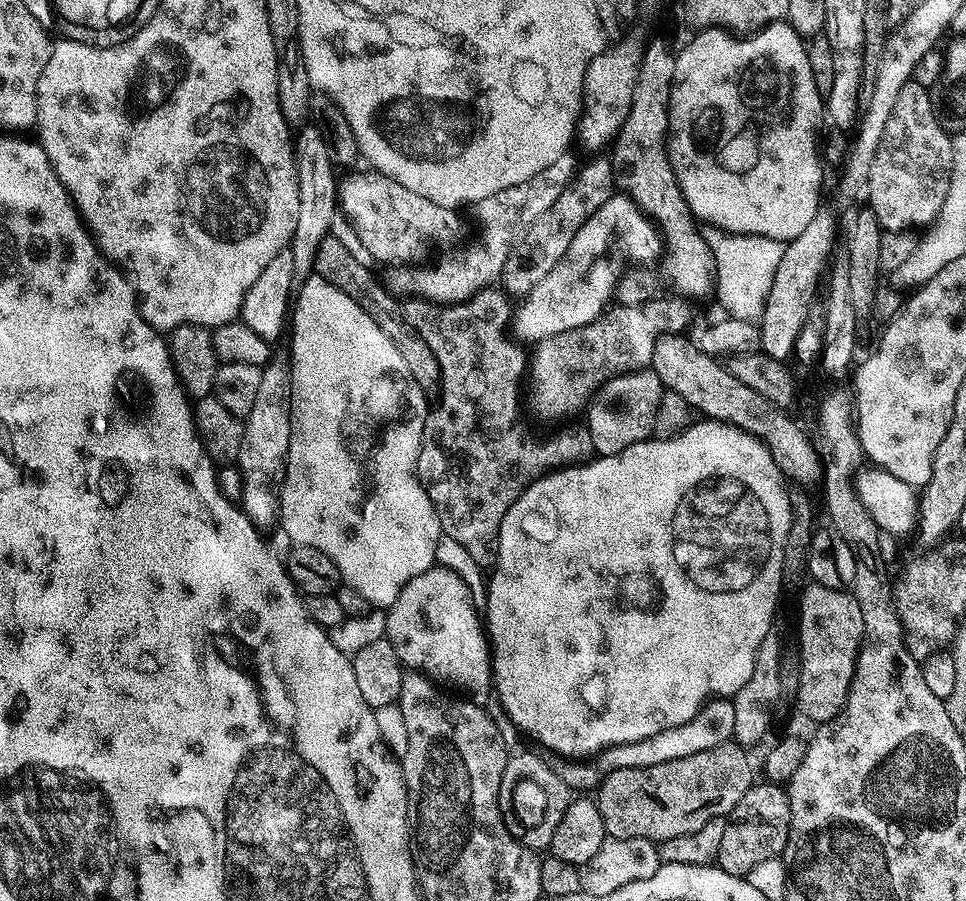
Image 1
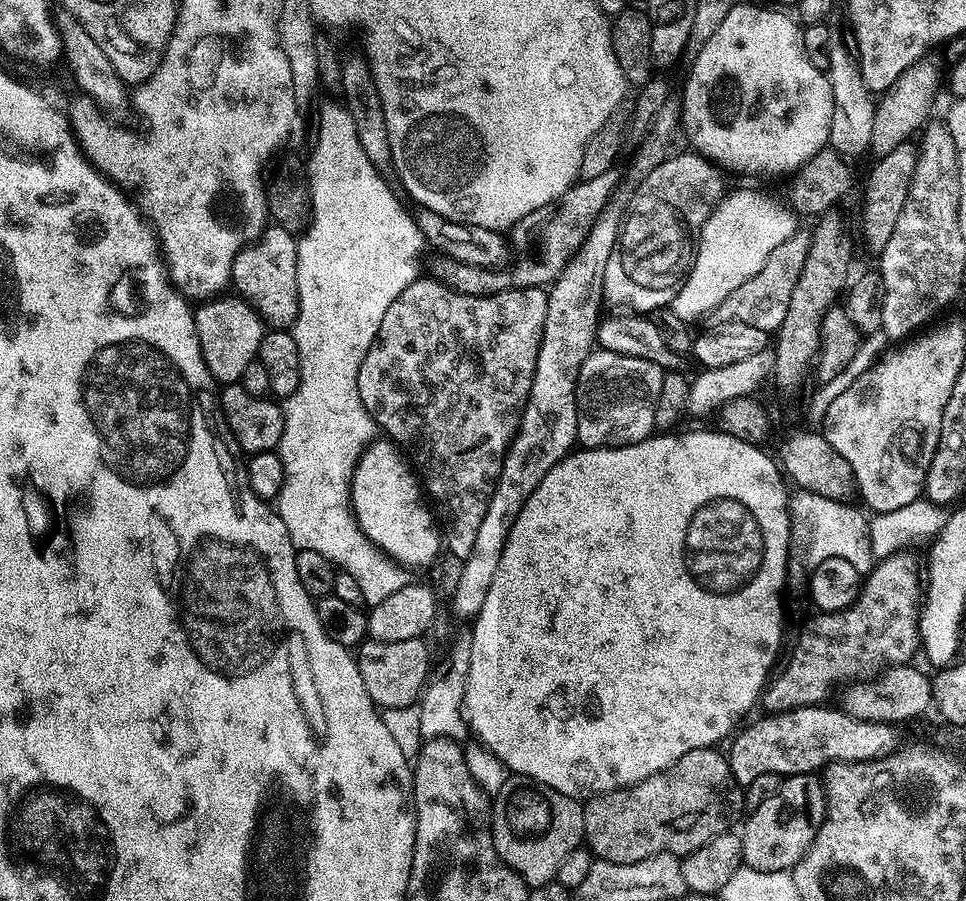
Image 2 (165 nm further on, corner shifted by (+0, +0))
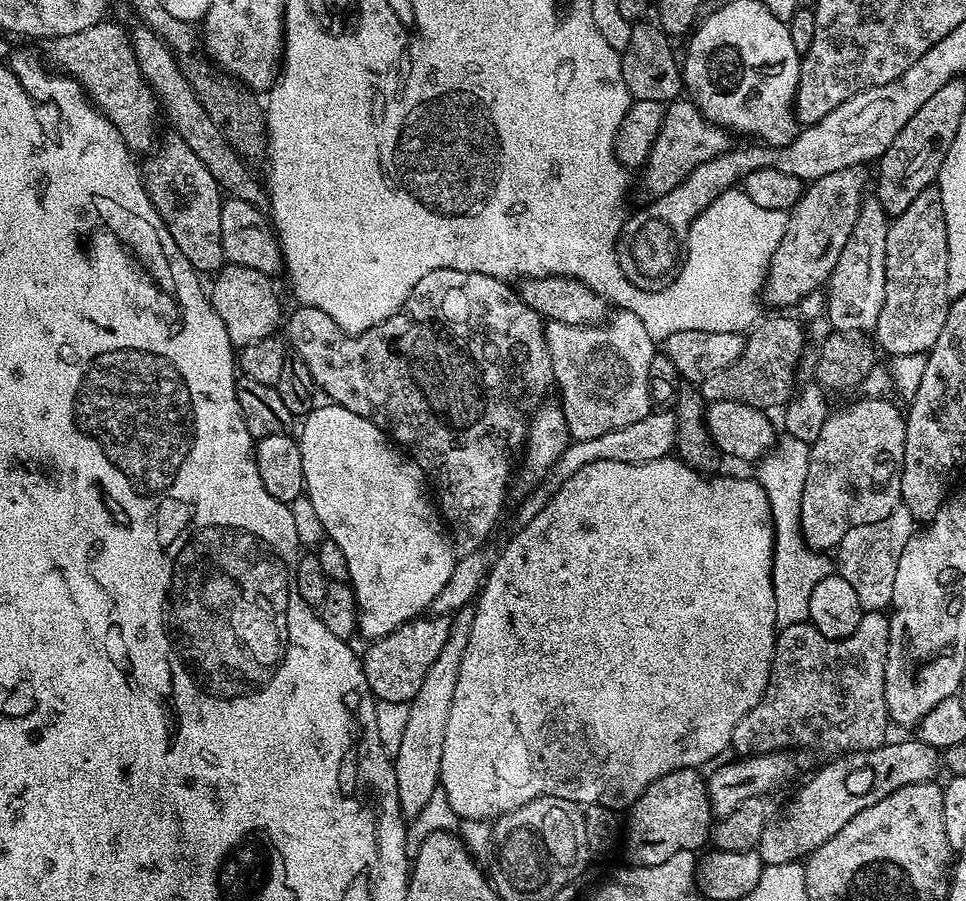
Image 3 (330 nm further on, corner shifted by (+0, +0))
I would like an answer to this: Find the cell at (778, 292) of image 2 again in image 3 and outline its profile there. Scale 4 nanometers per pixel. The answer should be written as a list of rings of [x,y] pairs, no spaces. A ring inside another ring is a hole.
[[[863,167],[834,170],[834,174],[826,174],[826,178],[818,178],[807,185],[806,191],[796,207],[788,212],[786,234],[782,234],[782,242],[778,250],[774,250],[772,261],[768,267],[768,276],[764,280],[762,300],[772,310],[792,310],[799,305],[802,298],[812,292],[819,292],[827,285],[834,266],[838,263],[839,254],[846,245],[847,238],[858,219],[860,206],[866,197],[864,187],[869,187],[870,176]]]

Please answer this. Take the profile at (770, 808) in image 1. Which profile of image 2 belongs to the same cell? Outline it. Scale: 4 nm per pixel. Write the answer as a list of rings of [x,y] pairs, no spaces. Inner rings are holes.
[[[816,774],[781,779],[780,788],[757,809],[747,813],[744,832],[739,833],[744,855],[743,867],[763,872],[787,872],[810,850],[824,821],[828,802],[821,777]]]

